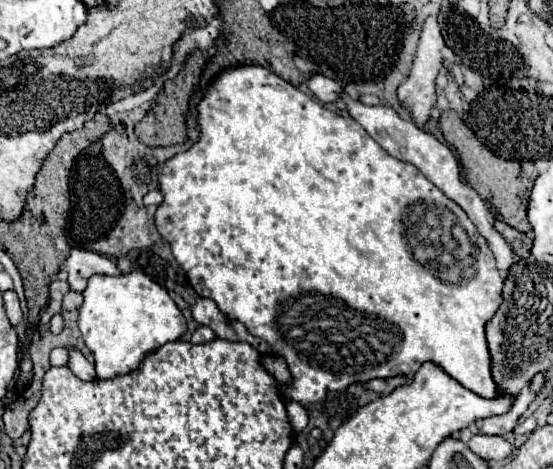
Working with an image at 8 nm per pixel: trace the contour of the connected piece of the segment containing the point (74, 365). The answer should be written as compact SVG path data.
M69 347L69 363L67 367L83 381L95 379L95 367L83 357L83 353L77 347Z

